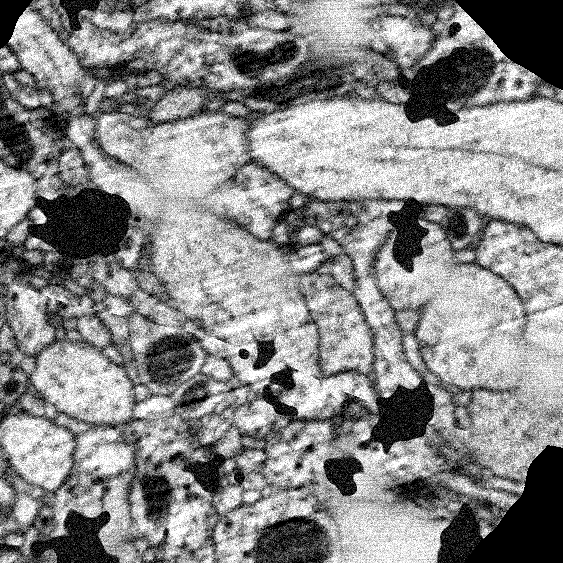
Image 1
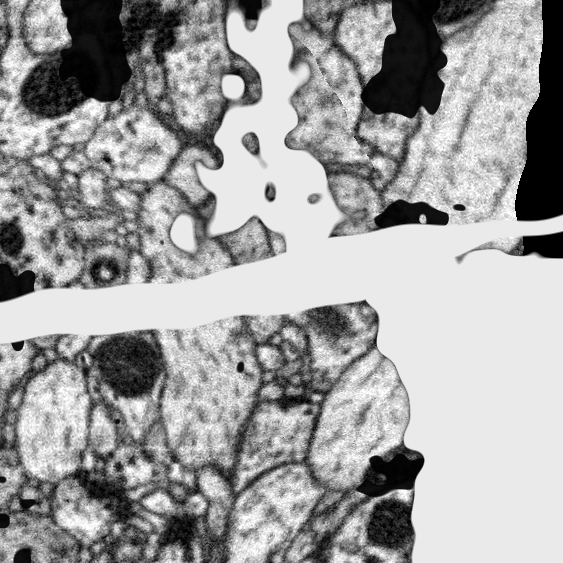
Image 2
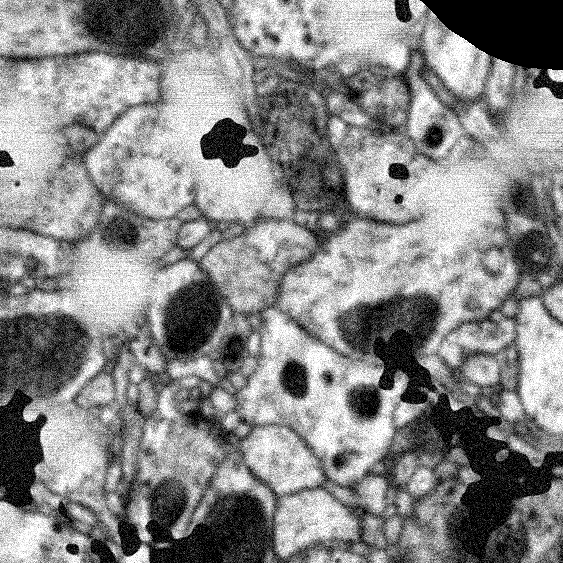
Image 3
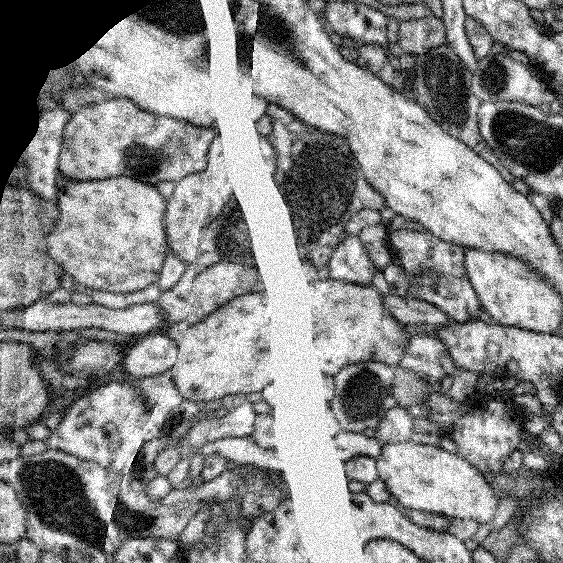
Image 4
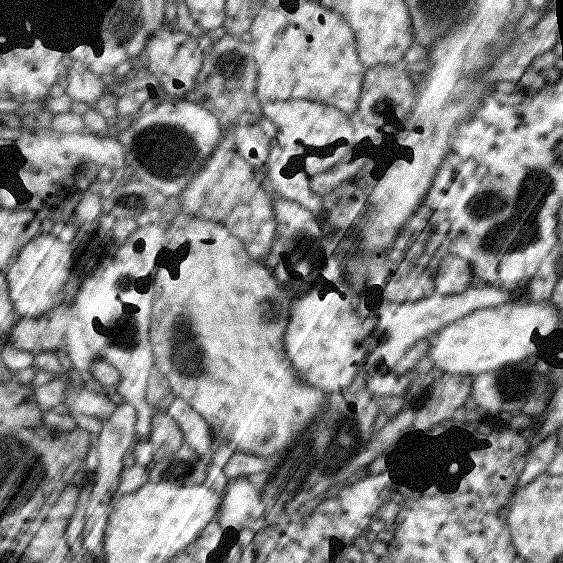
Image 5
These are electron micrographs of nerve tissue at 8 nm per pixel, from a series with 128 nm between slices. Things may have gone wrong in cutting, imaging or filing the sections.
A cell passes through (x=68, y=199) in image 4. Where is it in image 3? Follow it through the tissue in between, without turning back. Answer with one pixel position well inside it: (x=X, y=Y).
(x=148, y=163)

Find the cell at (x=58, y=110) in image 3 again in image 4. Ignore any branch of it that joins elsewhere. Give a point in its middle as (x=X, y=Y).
(x=114, y=138)

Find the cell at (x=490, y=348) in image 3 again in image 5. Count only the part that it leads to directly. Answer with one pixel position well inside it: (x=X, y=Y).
(x=196, y=432)

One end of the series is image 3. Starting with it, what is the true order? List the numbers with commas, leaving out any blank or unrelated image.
3, 5, 1, 2, 4

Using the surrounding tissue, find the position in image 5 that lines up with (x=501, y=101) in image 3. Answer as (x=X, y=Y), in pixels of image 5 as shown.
(x=417, y=396)

